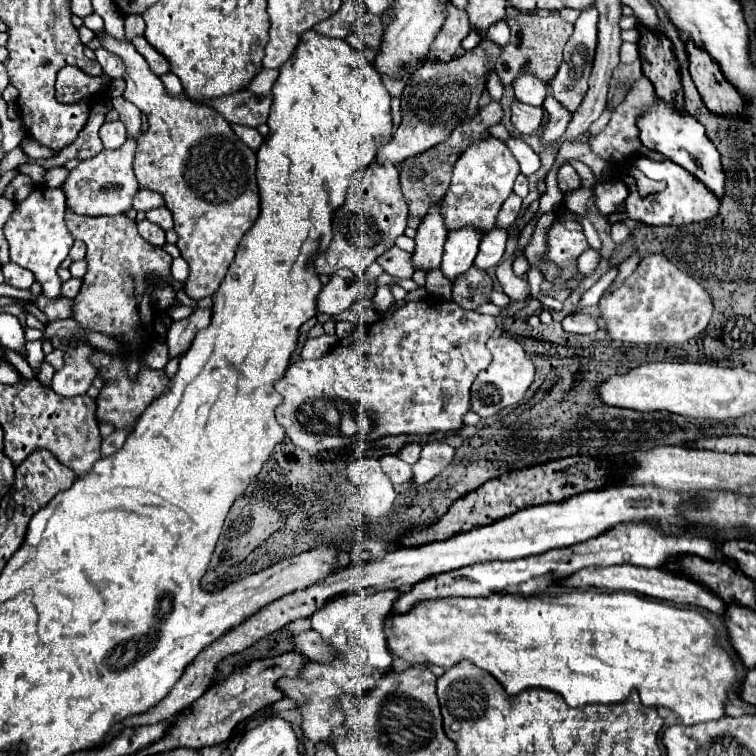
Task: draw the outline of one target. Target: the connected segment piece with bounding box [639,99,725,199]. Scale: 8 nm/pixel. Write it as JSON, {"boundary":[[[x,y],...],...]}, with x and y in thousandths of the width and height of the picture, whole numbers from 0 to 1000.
{"boundary":[[[869,131],[866,139],[845,157],[845,173],[848,173],[848,187],[853,189],[853,194],[877,200],[882,210],[893,213],[896,218],[906,221],[914,231],[919,231],[938,253],[946,255],[948,263],[959,261],[959,226],[951,210],[951,200],[933,181],[933,171],[927,168],[927,163],[922,163],[922,157],[917,157],[909,149],[890,147],[885,136],[874,136]]]}

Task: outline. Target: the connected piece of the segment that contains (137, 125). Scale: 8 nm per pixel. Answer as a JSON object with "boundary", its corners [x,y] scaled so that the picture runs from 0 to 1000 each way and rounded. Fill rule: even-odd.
{"boundary":[[[163,128],[149,131],[149,142],[155,144],[157,157],[165,163],[171,181],[179,181],[179,184],[187,181],[189,179],[189,173],[187,173],[187,147],[176,136],[165,134]]]}

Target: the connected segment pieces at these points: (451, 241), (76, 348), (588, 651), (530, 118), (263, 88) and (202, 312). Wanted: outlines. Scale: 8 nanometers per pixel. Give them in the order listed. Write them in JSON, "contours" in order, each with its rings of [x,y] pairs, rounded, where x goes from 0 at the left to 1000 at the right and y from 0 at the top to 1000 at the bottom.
{"contours":[[[[615,300],[615,306],[599,306],[599,311],[591,311],[589,335],[583,345],[586,366],[597,374],[623,356],[626,343],[631,337],[636,321],[636,311],[626,306],[626,300]]],[[[94,451],[86,467],[86,483],[73,493],[67,515],[86,525],[112,522],[120,512],[120,504],[128,496],[128,488],[115,478],[120,459],[115,451]]],[[[758,782],[758,784],[742,784],[742,787],[708,787],[705,792],[684,792],[684,787],[649,787],[642,792],[578,792],[578,795],[567,795],[567,798],[554,798],[546,808],[538,808],[536,813],[517,813],[509,819],[509,840],[512,840],[512,853],[515,861],[520,861],[525,869],[530,869],[533,874],[541,874],[544,880],[554,880],[554,877],[573,877],[573,880],[583,880],[589,885],[599,882],[602,877],[607,877],[610,872],[620,872],[626,874],[631,882],[647,888],[665,909],[668,914],[673,914],[673,919],[681,919],[692,911],[700,909],[718,909],[726,914],[734,914],[739,919],[745,919],[745,925],[753,930],[753,935],[769,935],[776,930],[819,930],[827,927],[832,922],[835,911],[843,911],[848,919],[851,933],[856,935],[882,935],[888,940],[893,940],[901,951],[903,959],[922,959],[922,956],[935,956],[935,954],[946,954],[959,948],[959,933],[964,925],[967,911],[975,911],[975,882],[970,874],[970,866],[964,858],[959,858],[951,851],[951,840],[946,835],[946,829],[940,827],[940,821],[925,811],[922,806],[901,806],[893,800],[882,800],[874,795],[864,795],[864,792],[853,792],[845,790],[840,784],[829,784],[829,782],[813,782],[813,784],[787,784],[787,782]]],[[[681,134],[676,142],[676,163],[684,176],[702,179],[713,173],[718,168],[718,157],[721,157],[718,142],[700,142],[687,134]]],[[[345,91],[335,104],[332,110],[324,115],[329,123],[340,126],[340,128],[348,128],[348,126],[356,126],[358,123],[358,115],[366,104],[366,91]]],[[[258,409],[253,419],[242,425],[231,425],[221,440],[221,456],[224,456],[224,470],[231,472],[237,467],[245,467],[261,443],[261,438],[271,435],[279,422],[279,409]]]]}

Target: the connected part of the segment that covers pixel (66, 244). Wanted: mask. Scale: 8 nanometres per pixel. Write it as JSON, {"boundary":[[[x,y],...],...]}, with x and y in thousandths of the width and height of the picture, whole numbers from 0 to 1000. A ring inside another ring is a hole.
{"boundary":[[[52,245],[41,253],[41,258],[33,266],[20,269],[20,279],[15,282],[12,292],[4,298],[4,308],[12,321],[15,345],[20,345],[28,353],[36,353],[46,364],[46,369],[57,377],[57,388],[67,396],[81,390],[78,388],[81,372],[75,366],[75,353],[97,327],[97,313],[86,300],[83,279],[86,279],[86,255],[78,247],[67,250]]]}

